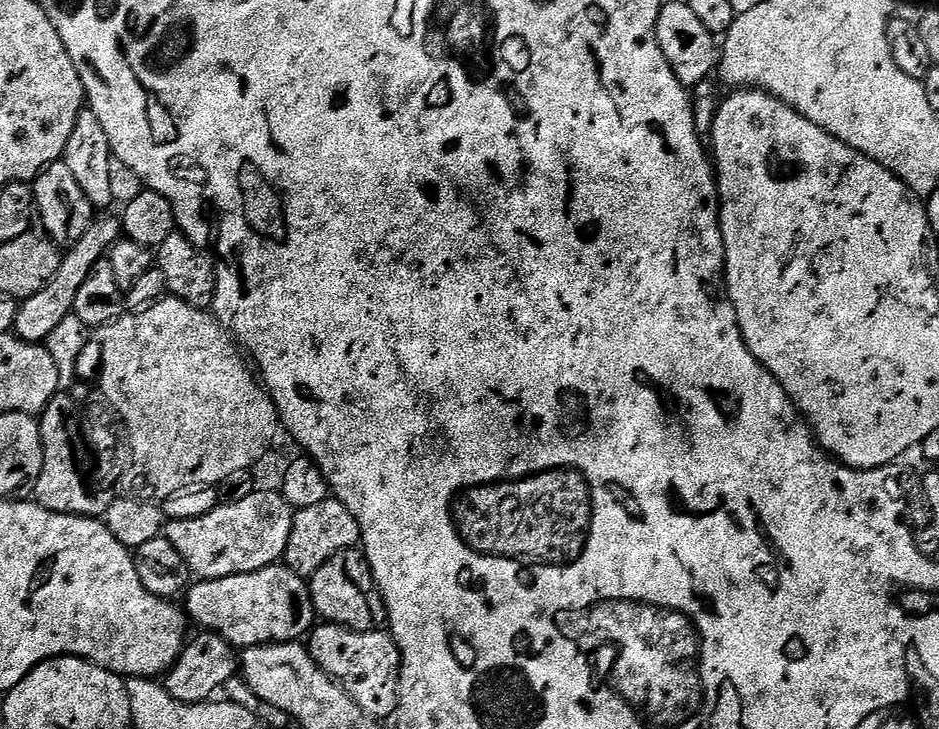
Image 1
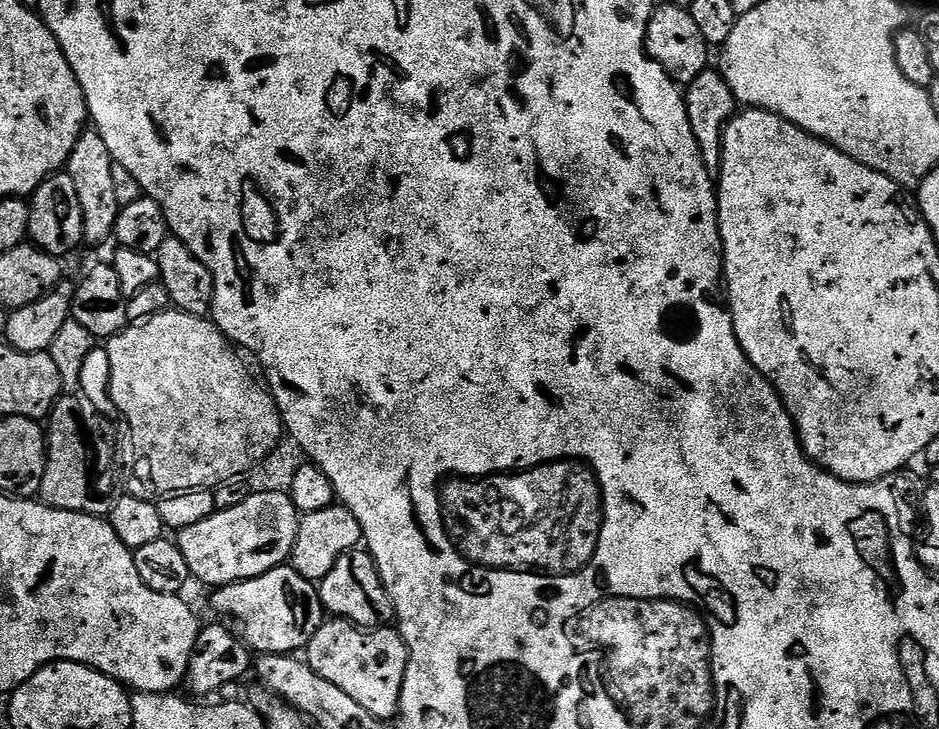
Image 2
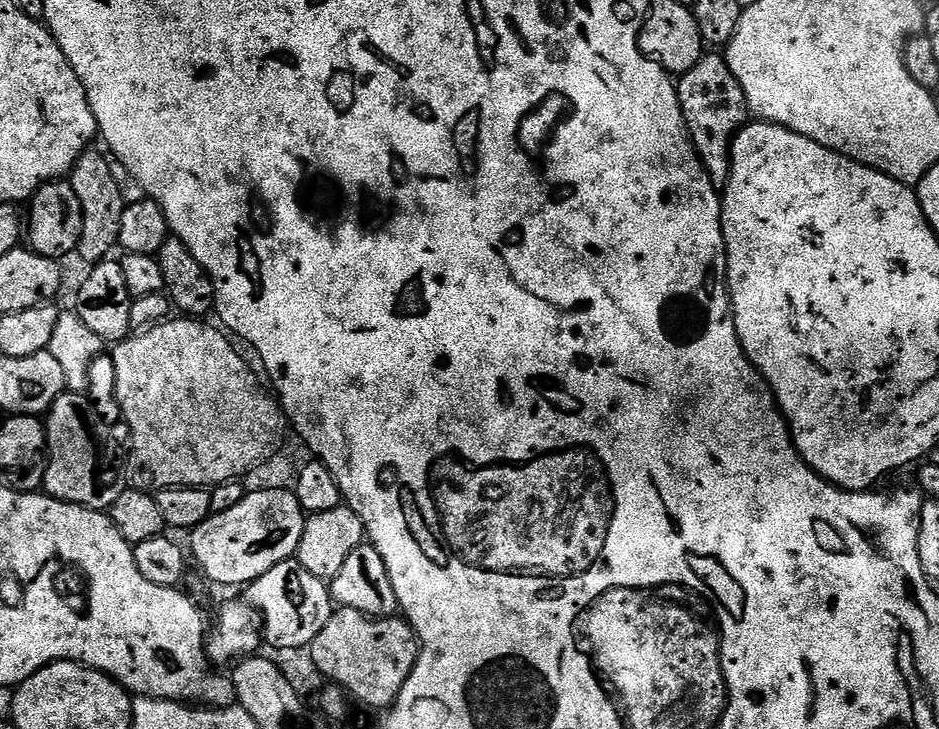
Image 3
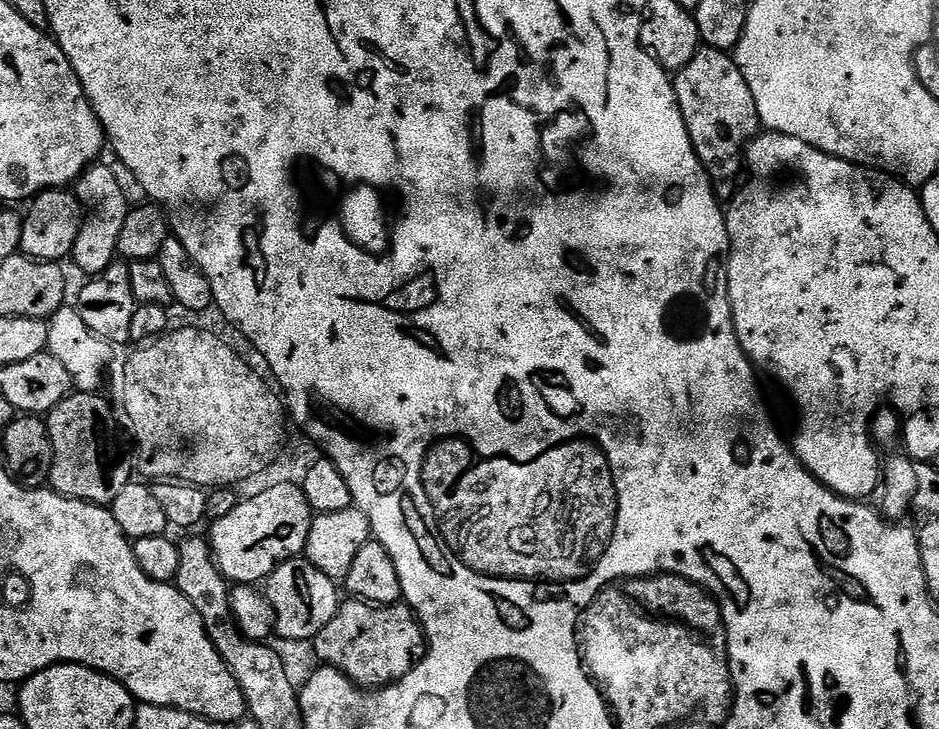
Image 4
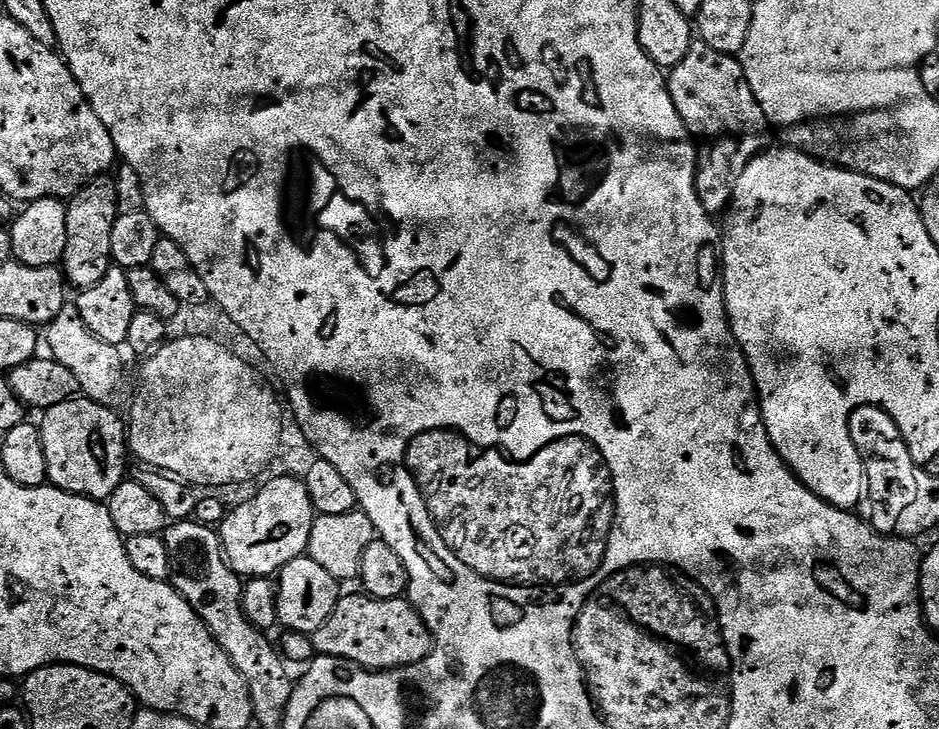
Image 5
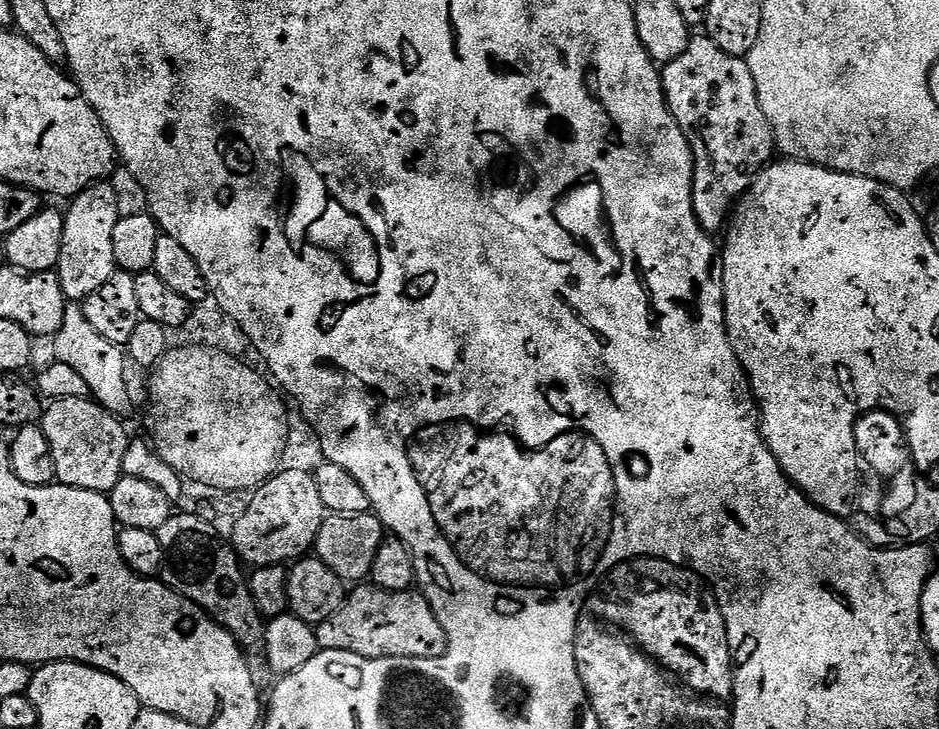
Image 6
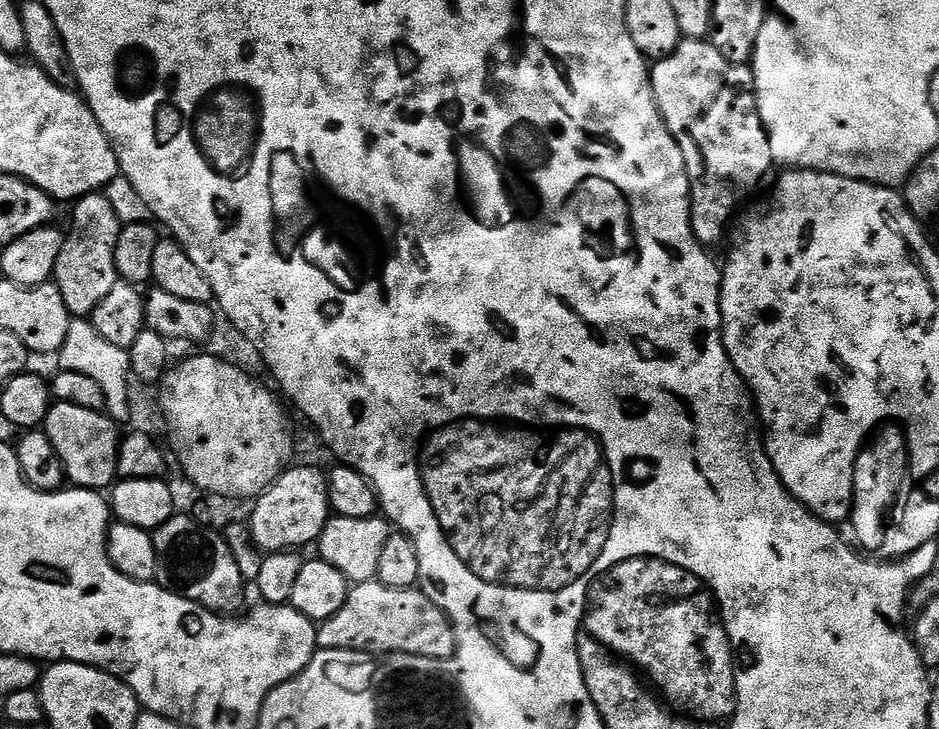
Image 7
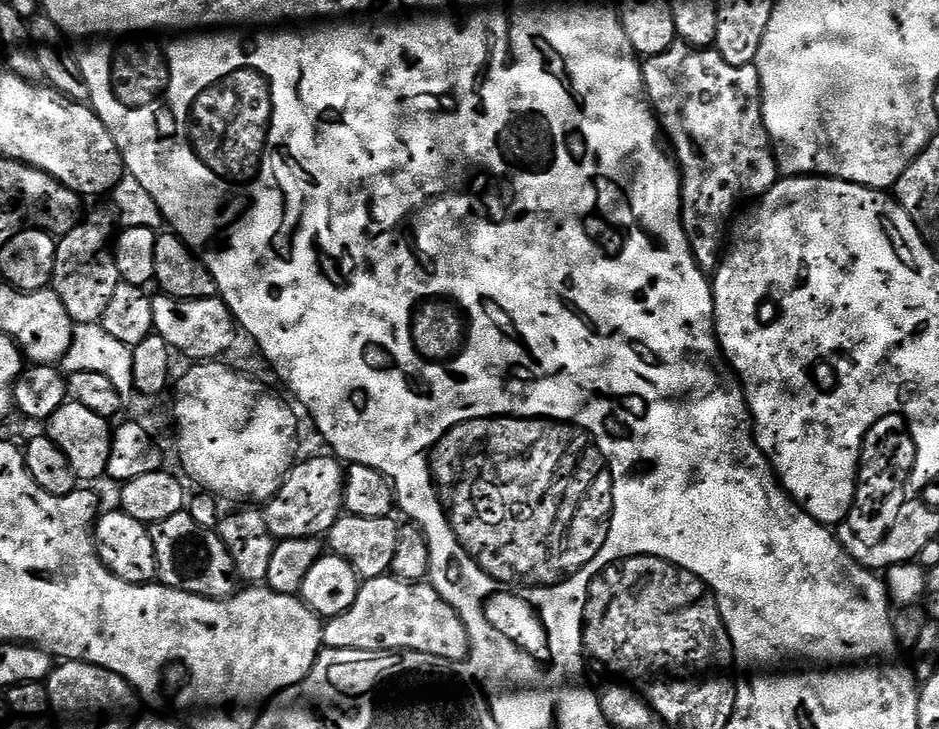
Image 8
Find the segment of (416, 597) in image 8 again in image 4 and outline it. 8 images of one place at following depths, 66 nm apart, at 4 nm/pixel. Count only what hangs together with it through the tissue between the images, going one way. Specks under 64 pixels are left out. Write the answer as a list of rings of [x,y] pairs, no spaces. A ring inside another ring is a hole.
[[[348,598],[334,618],[311,641],[321,665],[337,668],[364,690],[379,690],[407,678],[421,664],[426,651],[424,630],[407,606],[377,606]]]

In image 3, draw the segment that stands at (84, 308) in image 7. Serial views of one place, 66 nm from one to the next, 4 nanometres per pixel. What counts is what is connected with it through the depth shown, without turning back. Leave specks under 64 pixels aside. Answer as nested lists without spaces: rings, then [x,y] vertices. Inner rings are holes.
[[[89,150],[82,153],[70,173],[70,183],[74,194],[78,194],[78,202],[82,202],[84,215],[78,256],[81,256],[88,266],[98,264],[113,255],[112,247],[115,249],[120,239],[122,214],[126,207],[122,190],[118,190],[118,182],[114,182],[109,157],[101,152]]]

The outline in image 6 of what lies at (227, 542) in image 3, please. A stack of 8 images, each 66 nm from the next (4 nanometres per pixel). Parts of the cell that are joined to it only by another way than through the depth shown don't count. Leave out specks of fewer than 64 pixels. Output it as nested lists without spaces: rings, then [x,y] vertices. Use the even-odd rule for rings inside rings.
[[[285,467],[255,489],[249,510],[234,522],[236,529],[230,535],[230,543],[245,565],[284,566],[303,557],[307,553],[304,551],[315,545],[325,515],[315,475]]]

